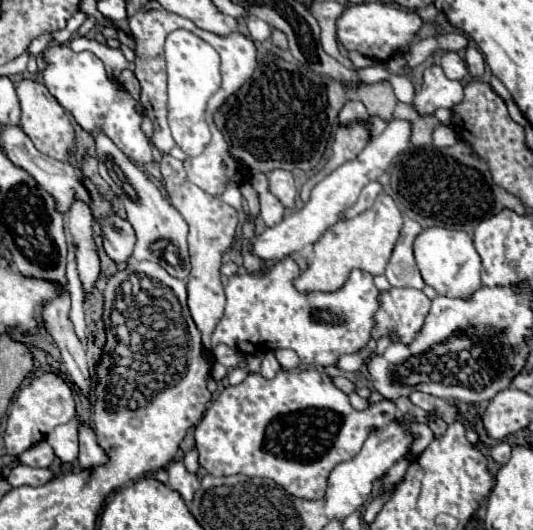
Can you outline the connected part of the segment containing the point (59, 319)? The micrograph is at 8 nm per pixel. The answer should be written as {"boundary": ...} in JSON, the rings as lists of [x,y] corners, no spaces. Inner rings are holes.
{"boundary":[[[65,291],[65,297],[57,297],[57,301],[51,301],[49,305],[45,305],[45,313],[41,313],[41,317],[45,317],[45,327],[49,331],[49,335],[53,337],[53,341],[57,343],[59,351],[61,351],[61,359],[65,369],[69,371],[75,387],[81,391],[81,395],[89,397],[91,393],[91,373],[87,369],[87,357],[85,357],[85,345],[77,339],[73,325],[69,321],[69,295]]]}

